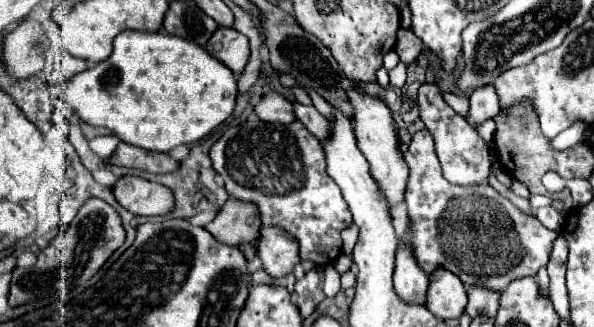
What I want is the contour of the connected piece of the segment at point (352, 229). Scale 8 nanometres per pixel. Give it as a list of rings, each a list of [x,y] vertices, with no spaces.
[[[353,223],[353,225],[349,225],[349,227],[345,227],[345,229],[341,231],[341,239],[343,239],[343,253],[345,253],[345,255],[351,255],[353,245],[355,245],[355,241],[357,241],[357,233],[359,233],[359,229],[357,229],[357,225],[355,225],[355,223]]]

